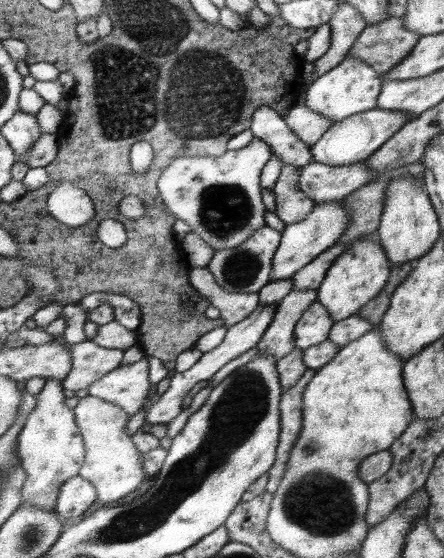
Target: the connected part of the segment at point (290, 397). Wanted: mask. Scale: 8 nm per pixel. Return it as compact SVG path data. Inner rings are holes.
M309 368L304 377L292 389L283 395L281 410L283 413L283 432L279 445L278 459L269 474L270 483L267 491L276 493L288 469L288 462L293 456L293 449L304 429L304 402L308 385L319 372Z

